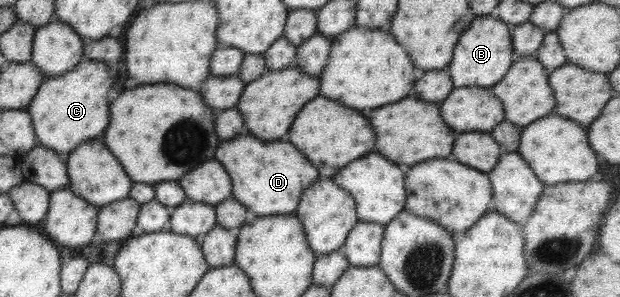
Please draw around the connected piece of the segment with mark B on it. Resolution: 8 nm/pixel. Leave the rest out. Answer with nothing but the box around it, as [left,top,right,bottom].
[448,16,513,89]

